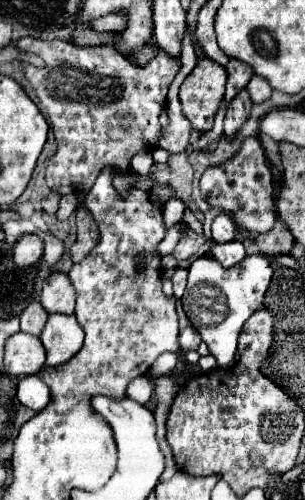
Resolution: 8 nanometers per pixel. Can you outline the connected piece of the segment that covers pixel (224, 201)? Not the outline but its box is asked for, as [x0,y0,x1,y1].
[201,138,277,234]

